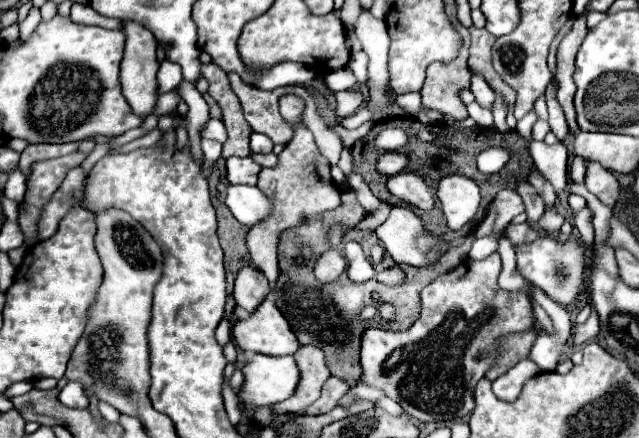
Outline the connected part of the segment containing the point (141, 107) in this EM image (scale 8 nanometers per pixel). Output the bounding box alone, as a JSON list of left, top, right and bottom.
[120,22,158,116]

